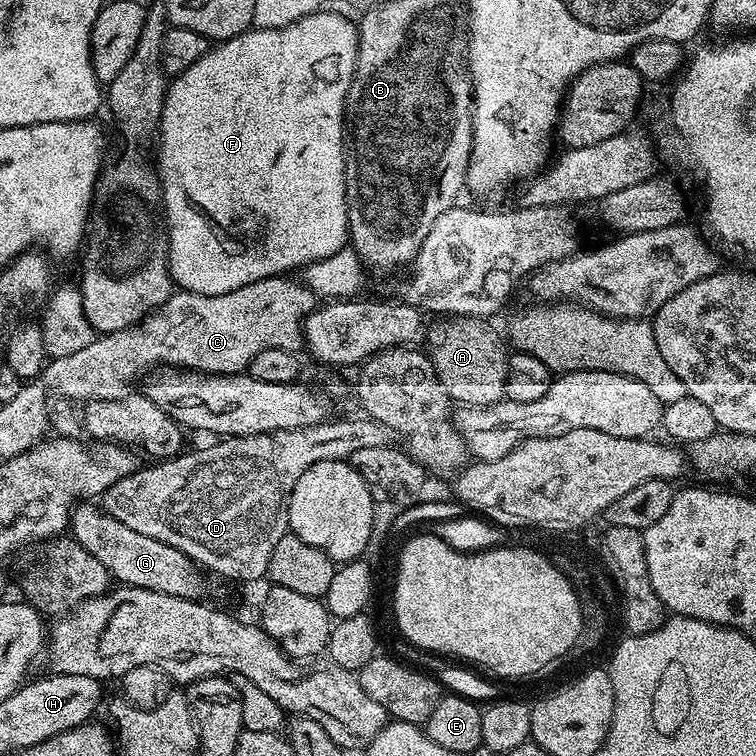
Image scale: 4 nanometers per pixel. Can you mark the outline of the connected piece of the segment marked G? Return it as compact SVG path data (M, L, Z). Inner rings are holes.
M80 502L72 509L70 517L70 535L79 542L106 570L113 581L130 588L158 590L162 594L174 594L178 598L200 600L204 592L205 573L182 550L158 542L158 538L146 538L146 534L137 534L130 526L122 526L118 518L105 512L103 507L92 502Z

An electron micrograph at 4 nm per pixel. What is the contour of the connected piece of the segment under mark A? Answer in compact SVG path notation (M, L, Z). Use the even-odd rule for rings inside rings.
M449 316L441 321L440 329L427 337L426 344L432 347L432 366L449 398L457 405L470 408L490 406L505 399L504 387L510 355L505 337L501 333L500 337L488 325L491 324L488 320L479 316Z

